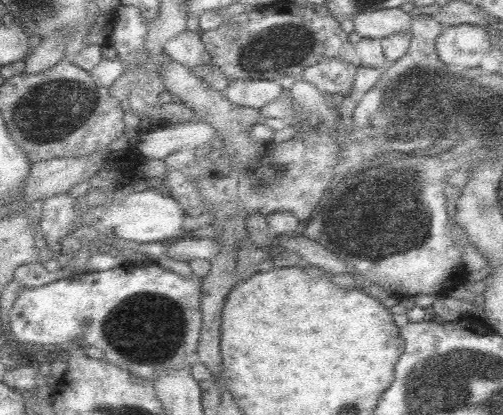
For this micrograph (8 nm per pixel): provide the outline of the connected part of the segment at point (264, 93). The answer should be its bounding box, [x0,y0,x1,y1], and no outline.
[224,79,282,107]

